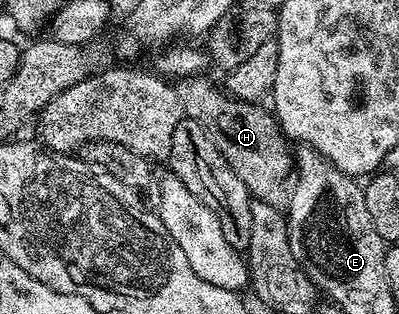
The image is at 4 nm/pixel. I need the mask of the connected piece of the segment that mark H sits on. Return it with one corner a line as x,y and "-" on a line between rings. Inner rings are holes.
189,78
182,83
185,85
180,85
182,113
203,125
231,170
235,170
243,186
247,186
250,197
284,209
289,202
287,185
295,168
295,160
291,148
289,152
290,145
285,133
281,131
277,117
261,109
257,102
230,98
213,84
205,88
203,81
201,78
-
204,92
205,96
201,96

